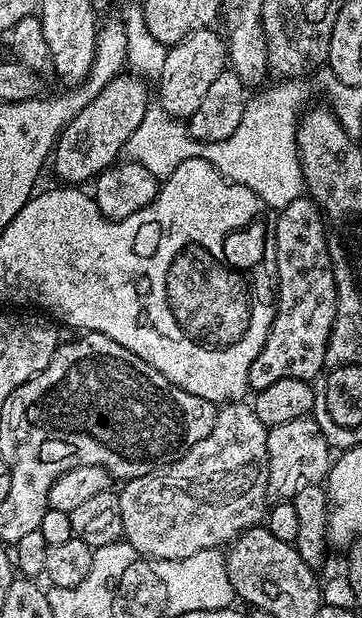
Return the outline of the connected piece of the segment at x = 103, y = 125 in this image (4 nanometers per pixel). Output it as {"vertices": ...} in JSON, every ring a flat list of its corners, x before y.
{"vertices":[[133,72,118,74,95,100,91,100,91,104,87,104,87,108,83,108,83,112,79,112,79,116,65,125,51,155,51,170,53,166,62,183,92,183,98,174,122,157,127,140,131,140,131,132,139,128,151,105,151,90,145,87,145,82,144,77]]}

